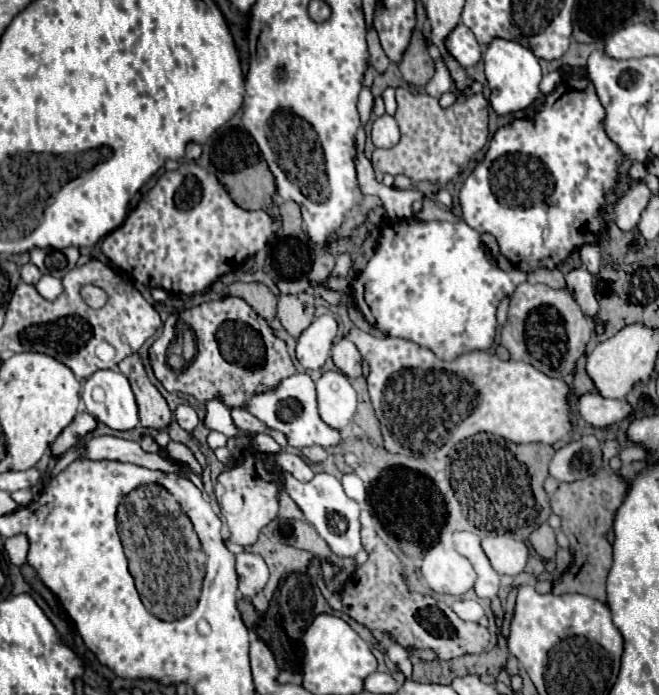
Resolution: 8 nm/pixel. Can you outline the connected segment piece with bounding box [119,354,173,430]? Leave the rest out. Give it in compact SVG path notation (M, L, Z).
M133 354L133 356L125 358L119 364L119 370L121 370L121 374L127 376L127 380L133 388L133 394L137 398L141 426L143 428L153 428L153 430L161 430L161 426L167 428L173 422L173 414L171 414L165 398L149 382L139 354Z

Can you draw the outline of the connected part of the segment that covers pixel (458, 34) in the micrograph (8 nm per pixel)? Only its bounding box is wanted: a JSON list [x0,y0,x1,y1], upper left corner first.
[445,22,481,68]

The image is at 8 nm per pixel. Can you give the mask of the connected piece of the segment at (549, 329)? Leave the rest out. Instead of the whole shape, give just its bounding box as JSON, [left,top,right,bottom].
[501,282,591,378]

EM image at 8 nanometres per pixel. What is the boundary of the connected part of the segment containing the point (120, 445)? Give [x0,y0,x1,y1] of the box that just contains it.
[79,436,183,472]

